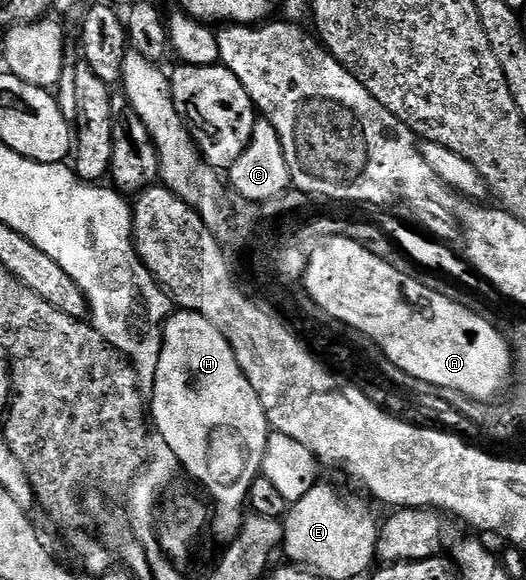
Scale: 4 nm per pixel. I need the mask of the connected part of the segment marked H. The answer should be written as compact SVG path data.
M174 312L162 327L162 351L160 368L156 368L154 392L148 398L148 414L153 429L176 452L183 471L189 473L218 505L218 514L213 515L213 525L218 525L218 534L223 543L233 542L240 532L244 511L248 506L252 484L262 472L264 448L268 448L271 436L270 421L266 418L264 404L256 396L256 388L248 384L228 340L204 316L189 312Z

